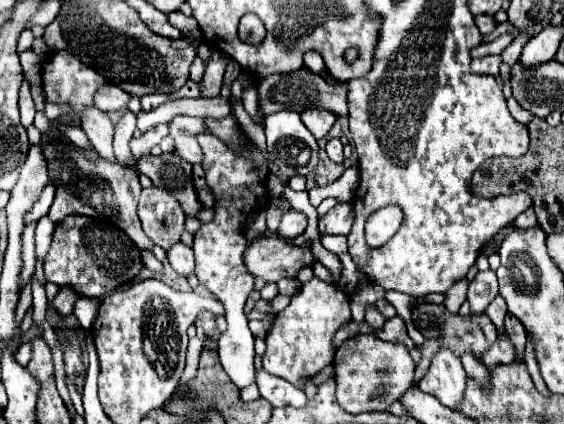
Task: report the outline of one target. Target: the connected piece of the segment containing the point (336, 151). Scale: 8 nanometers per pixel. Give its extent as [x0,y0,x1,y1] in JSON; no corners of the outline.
[327,139,343,163]

